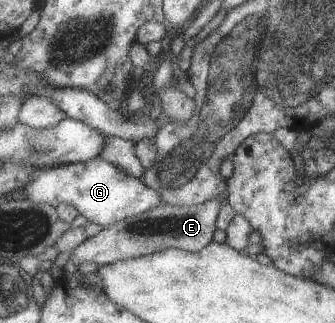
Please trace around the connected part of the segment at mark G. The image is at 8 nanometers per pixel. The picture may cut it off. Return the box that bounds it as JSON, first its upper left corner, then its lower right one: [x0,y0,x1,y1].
[20,157,167,228]

